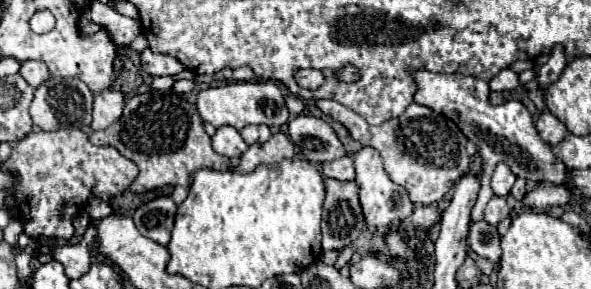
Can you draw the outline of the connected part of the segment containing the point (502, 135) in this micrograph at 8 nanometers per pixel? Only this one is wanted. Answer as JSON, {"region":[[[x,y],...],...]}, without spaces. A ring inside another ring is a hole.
{"region":[[[414,69],[412,79],[416,81],[414,101],[452,119],[458,129],[466,135],[466,139],[478,145],[482,157],[480,171],[480,191],[476,205],[472,209],[472,221],[482,219],[482,211],[490,201],[490,179],[492,171],[498,163],[506,163],[516,177],[526,179],[528,183],[564,183],[568,179],[568,167],[564,163],[556,163],[556,155],[552,155],[552,145],[544,143],[536,131],[536,125],[530,117],[530,111],[516,99],[506,101],[502,105],[492,105],[488,101],[490,87],[482,81],[478,91],[478,79],[466,77],[460,73],[430,73],[426,69]],[[482,93],[482,95],[480,95]]]}

